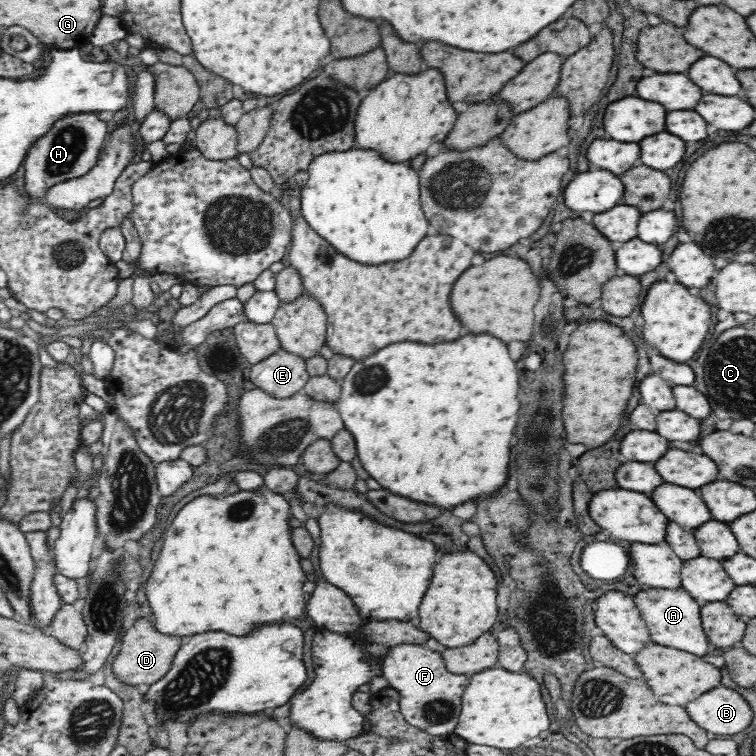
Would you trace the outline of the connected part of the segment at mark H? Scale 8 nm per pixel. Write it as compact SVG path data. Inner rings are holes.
M80 113L66 115L27 152L24 159L26 205L40 203L47 197L48 191L56 184L66 180L79 179L98 162L108 128L98 119L98 113Z

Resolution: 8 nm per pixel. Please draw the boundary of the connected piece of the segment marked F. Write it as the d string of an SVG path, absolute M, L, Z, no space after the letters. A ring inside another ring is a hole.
M423 645L392 647L382 659L382 674L389 687L398 691L398 704L407 724L433 736L449 736L456 729L462 709L462 695L470 677L448 672L443 656Z

